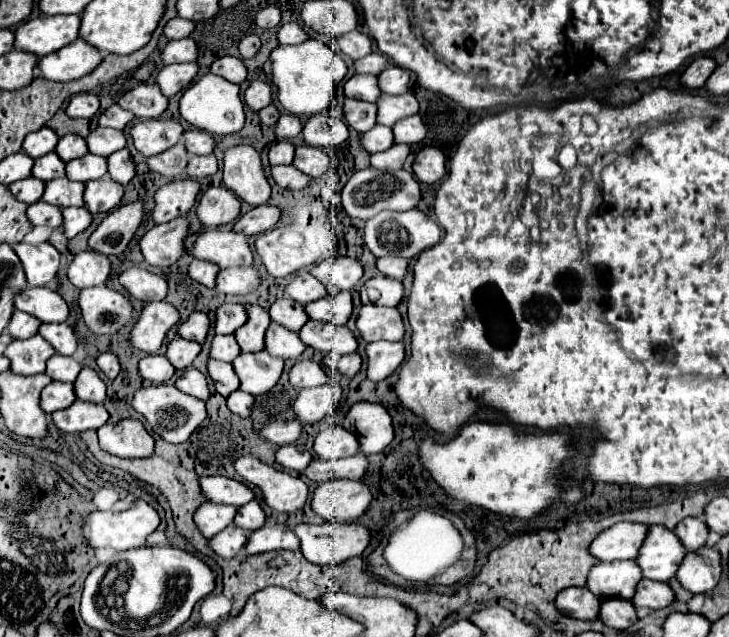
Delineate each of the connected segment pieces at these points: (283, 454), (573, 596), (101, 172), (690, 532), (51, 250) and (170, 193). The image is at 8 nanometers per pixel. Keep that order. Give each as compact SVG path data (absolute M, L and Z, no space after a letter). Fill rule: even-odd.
M285 444L277 450L277 462L289 470L303 472L311 460L313 460L311 452L301 450L297 444Z
M569 586L557 594L555 604L559 610L571 618L581 618L581 620L595 620L599 616L599 606L601 598L591 594L587 586Z
M85 154L83 158L75 158L67 162L67 178L77 182L99 180L107 174L107 160L103 156Z
M687 516L677 524L675 534L679 536L679 540L683 542L683 546L687 550L697 550L705 544L709 530L707 530L707 524L703 520L699 520L695 516Z
M15 244L13 250L17 252L17 256L23 262L25 268L25 276L29 286L47 286L59 272L59 250L49 244Z
M193 178L173 180L161 186L155 192L155 204L157 204L153 208L155 224L171 222L177 216L185 216L195 206L199 190L201 190L201 184Z

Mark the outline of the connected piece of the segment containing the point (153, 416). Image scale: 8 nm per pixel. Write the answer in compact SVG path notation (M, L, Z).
M167 382L167 384L151 384L151 386L145 386L145 388L137 390L135 398L133 398L133 408L139 414L145 416L145 420L149 422L149 426L153 428L155 434L159 434L163 440L167 440L171 444L185 442L207 416L203 400L191 398L189 394L183 394L171 382Z

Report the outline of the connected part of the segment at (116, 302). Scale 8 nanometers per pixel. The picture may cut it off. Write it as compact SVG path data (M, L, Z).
M107 286L83 288L79 294L79 306L87 328L99 336L117 334L133 316L131 300Z

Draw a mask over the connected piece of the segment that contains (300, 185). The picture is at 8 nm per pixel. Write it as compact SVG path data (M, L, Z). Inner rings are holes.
M273 166L271 168L273 180L281 186L281 188L289 188L289 190L303 190L307 188L313 178L307 178L307 174L295 170L295 166Z

